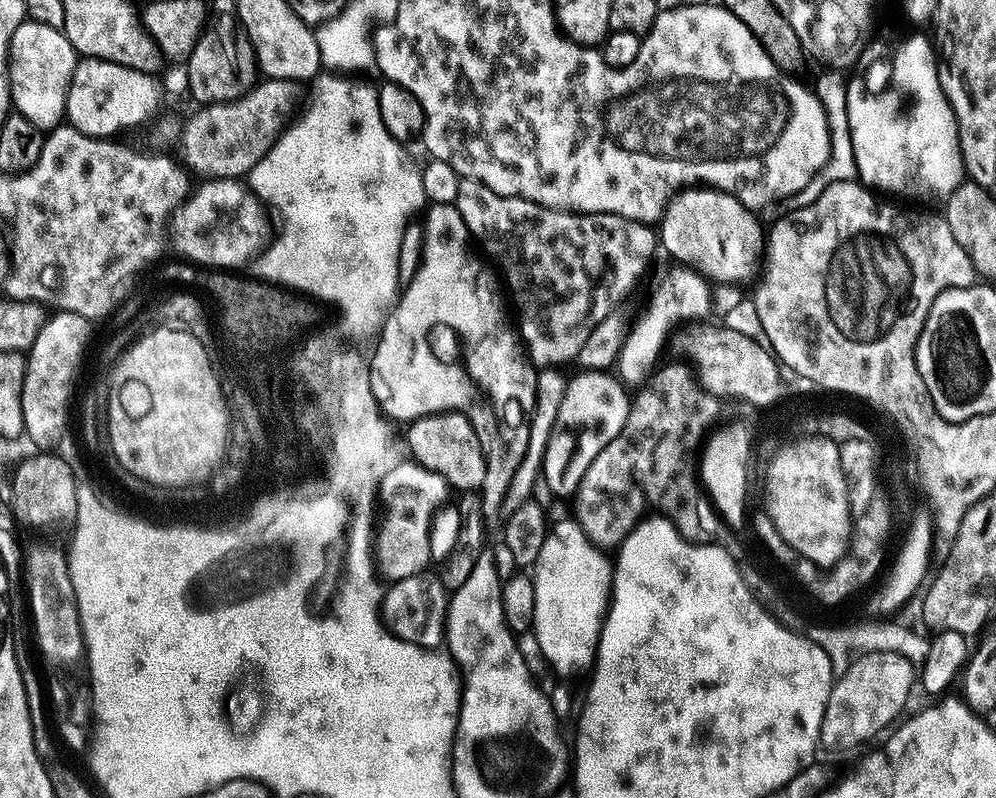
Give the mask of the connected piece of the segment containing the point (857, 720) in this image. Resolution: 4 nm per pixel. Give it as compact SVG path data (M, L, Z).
M898 654L868 656L855 665L856 669L849 672L847 682L835 687L828 717L820 728L820 744L823 747L856 748L874 739L887 724L895 725L901 719L900 711L909 707L910 701L905 693L909 686L916 683L916 679Z

